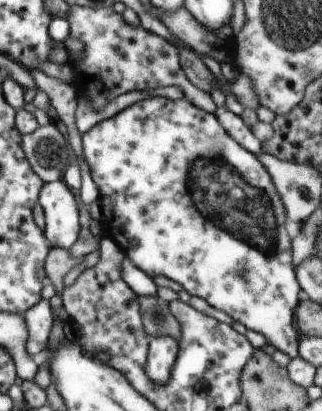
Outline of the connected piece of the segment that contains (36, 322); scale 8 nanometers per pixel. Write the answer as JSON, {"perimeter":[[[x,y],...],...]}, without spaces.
{"perimeter":[[[41,299],[28,309],[24,320],[28,330],[26,352],[32,356],[47,349],[53,325],[49,300]]]}

